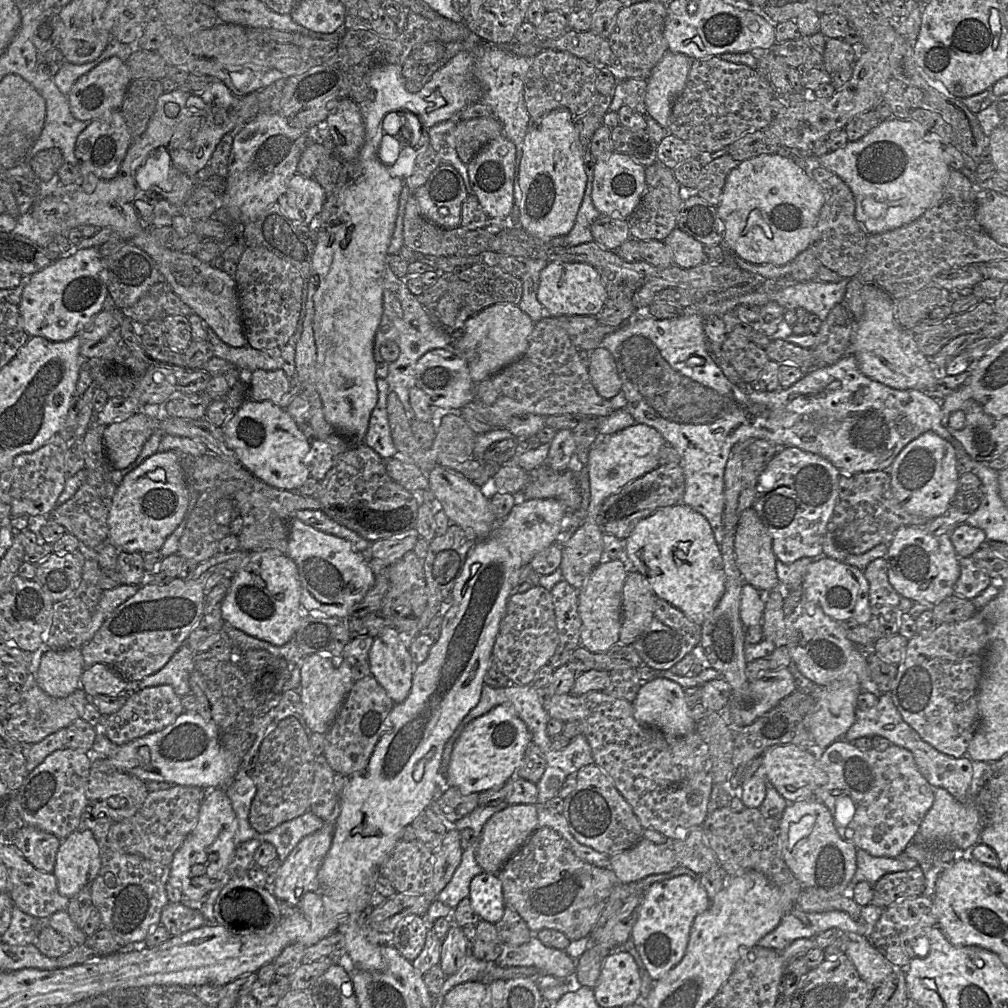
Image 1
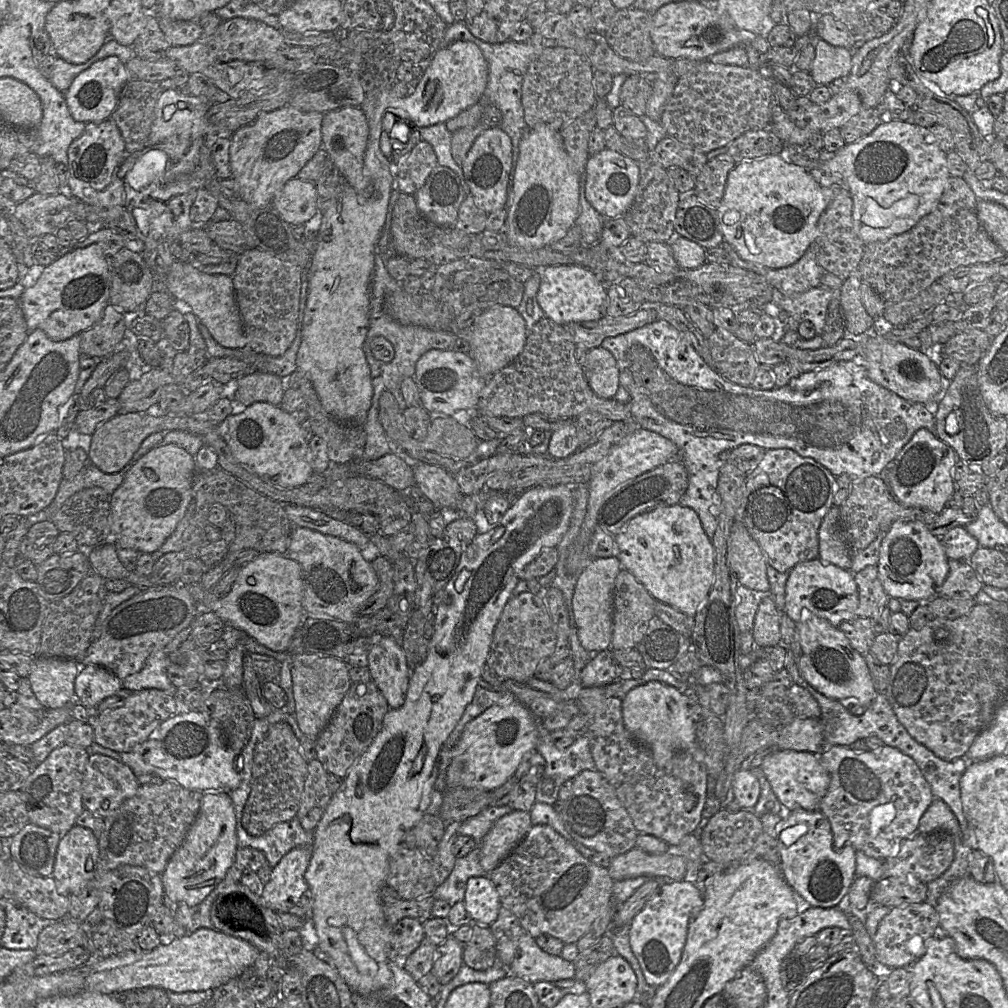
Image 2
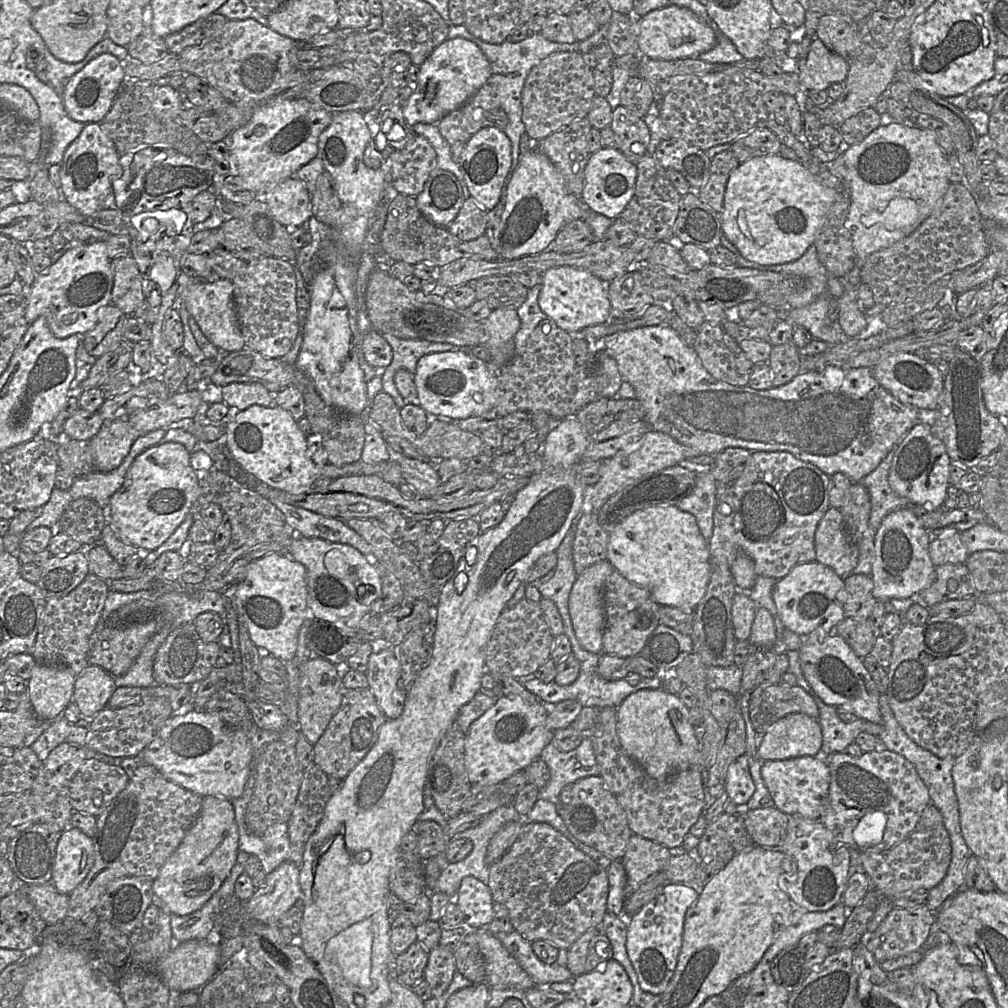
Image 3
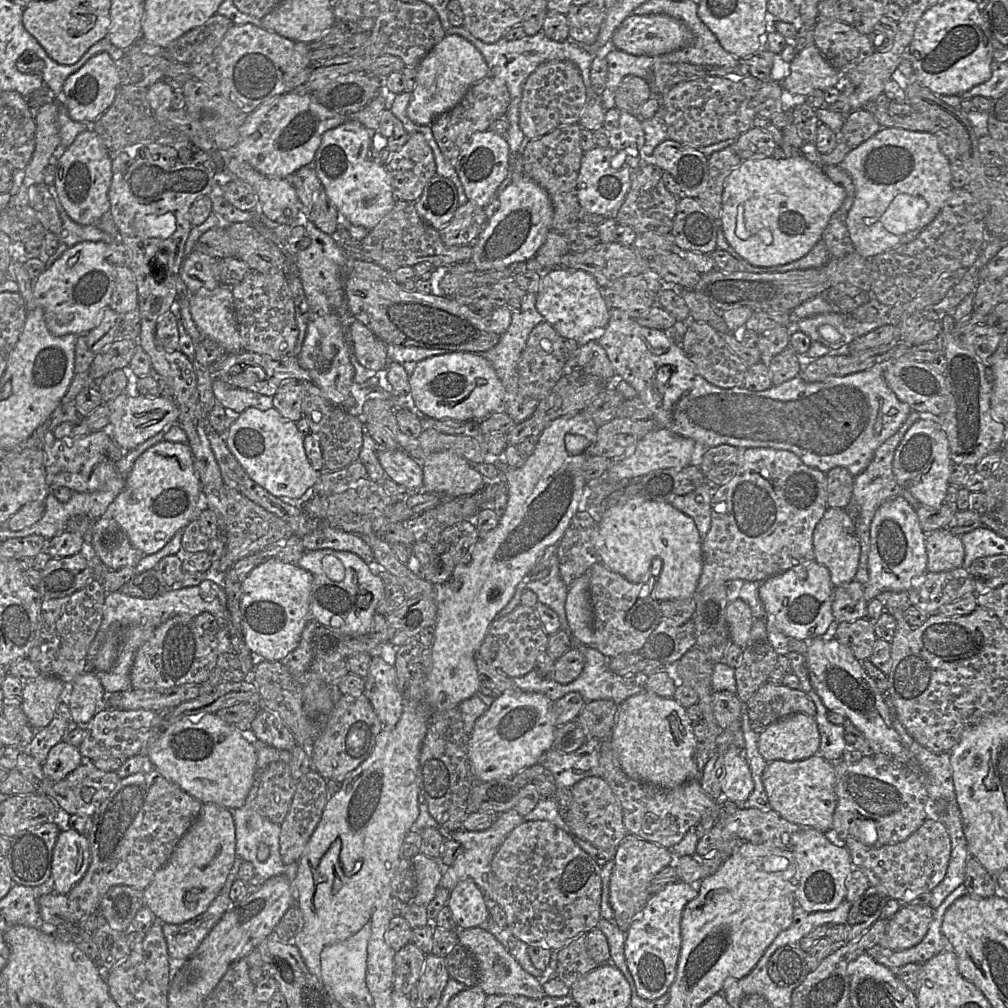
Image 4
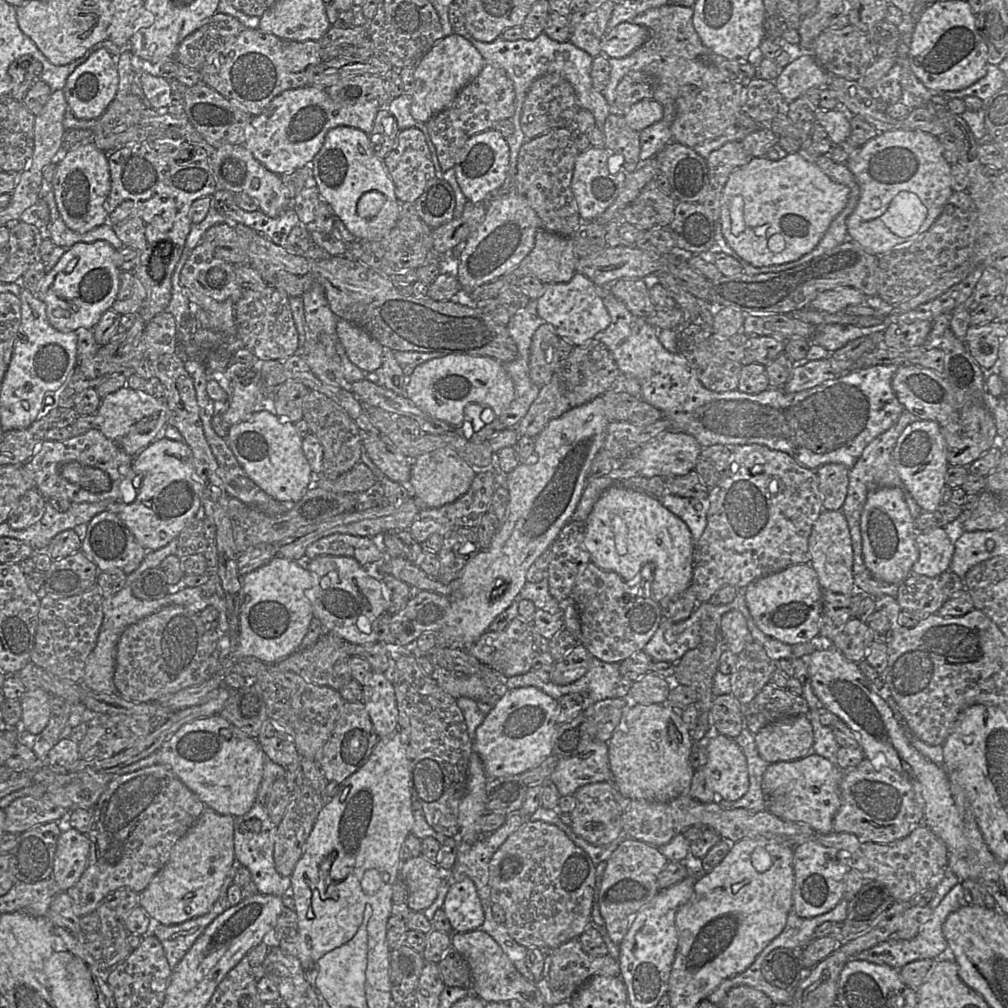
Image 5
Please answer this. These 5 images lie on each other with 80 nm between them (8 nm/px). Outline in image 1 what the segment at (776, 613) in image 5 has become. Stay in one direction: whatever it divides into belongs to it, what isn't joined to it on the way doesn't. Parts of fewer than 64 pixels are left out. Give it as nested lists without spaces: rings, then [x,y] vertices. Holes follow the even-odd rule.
[[[827,557],[816,559],[808,566],[801,589],[804,602],[819,606],[827,616],[837,622],[856,621],[866,624],[872,619],[869,582],[864,572],[855,566]]]

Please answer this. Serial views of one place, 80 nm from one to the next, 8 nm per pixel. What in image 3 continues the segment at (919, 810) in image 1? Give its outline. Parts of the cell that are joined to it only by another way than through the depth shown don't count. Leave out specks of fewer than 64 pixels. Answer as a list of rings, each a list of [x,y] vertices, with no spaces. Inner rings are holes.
[[[883,746],[860,757],[852,757],[846,752],[833,753],[826,756],[825,761],[830,771],[830,786],[828,804],[819,820],[832,833],[836,843],[849,849],[881,852],[894,847],[916,830],[922,813],[931,804],[928,789],[915,767]]]

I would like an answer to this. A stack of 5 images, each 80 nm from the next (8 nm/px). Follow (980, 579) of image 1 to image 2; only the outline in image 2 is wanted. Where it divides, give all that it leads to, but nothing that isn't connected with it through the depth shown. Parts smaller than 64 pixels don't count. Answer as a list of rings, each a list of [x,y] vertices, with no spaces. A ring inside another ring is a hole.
[[[948,559],[949,572],[939,588],[937,597],[947,599],[975,599],[984,584],[968,560]]]

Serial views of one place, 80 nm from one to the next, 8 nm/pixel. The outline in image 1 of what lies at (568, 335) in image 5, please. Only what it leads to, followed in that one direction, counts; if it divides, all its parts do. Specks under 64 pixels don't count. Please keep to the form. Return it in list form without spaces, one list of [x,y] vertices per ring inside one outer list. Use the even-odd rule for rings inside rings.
[[[549,262],[540,272],[537,298],[550,317],[597,317],[607,301],[607,292],[599,273],[590,265],[580,262]]]

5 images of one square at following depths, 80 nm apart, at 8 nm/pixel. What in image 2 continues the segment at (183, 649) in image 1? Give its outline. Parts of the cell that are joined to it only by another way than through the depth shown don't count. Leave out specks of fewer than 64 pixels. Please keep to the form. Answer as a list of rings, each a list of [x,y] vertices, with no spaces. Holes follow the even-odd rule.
[[[163,648],[153,651],[144,667],[122,680],[122,688],[131,692],[144,689],[160,689],[174,695],[175,687],[167,675],[168,656]]]

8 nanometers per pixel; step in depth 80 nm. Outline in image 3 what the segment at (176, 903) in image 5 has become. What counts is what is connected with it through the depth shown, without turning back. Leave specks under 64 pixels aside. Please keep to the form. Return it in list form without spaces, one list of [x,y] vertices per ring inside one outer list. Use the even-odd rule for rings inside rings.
[[[217,796],[203,797],[199,815],[153,880],[154,903],[179,916],[199,910],[229,875],[238,851],[238,828],[231,801]]]

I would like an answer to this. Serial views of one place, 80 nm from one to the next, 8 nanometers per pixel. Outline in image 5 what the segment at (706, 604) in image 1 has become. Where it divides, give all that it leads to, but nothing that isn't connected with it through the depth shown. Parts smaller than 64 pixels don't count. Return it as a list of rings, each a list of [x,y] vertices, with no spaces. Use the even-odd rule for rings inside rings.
[[[613,485],[603,492],[585,521],[584,544],[590,553],[592,563],[603,570],[617,573],[629,586],[634,586],[642,579],[641,570],[645,564],[653,563],[650,588],[651,597],[657,602],[668,595],[682,592],[691,584],[694,540],[689,527],[656,497],[644,491]]]

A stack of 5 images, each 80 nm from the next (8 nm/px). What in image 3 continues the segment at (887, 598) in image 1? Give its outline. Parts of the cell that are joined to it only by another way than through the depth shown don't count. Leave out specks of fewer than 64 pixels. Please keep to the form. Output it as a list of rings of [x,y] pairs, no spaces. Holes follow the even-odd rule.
[[[850,574],[844,579],[844,588],[837,594],[846,618],[868,619],[878,600],[873,596],[871,575]]]

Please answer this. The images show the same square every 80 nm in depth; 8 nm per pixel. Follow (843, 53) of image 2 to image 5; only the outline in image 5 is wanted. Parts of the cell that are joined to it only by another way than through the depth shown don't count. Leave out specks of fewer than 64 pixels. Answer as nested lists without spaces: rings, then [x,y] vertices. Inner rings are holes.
[[[811,53],[795,59],[782,70],[776,80],[771,80],[788,104],[804,96],[810,88],[827,88],[831,75],[816,61]]]

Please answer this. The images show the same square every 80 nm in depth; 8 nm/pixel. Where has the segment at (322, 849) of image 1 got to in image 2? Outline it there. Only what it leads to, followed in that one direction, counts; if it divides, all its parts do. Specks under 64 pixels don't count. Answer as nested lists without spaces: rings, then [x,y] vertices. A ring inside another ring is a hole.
[[[296,847],[282,857],[273,868],[270,879],[261,890],[265,905],[276,913],[284,912],[297,905],[302,895],[309,890],[305,872],[311,859],[311,847]]]

